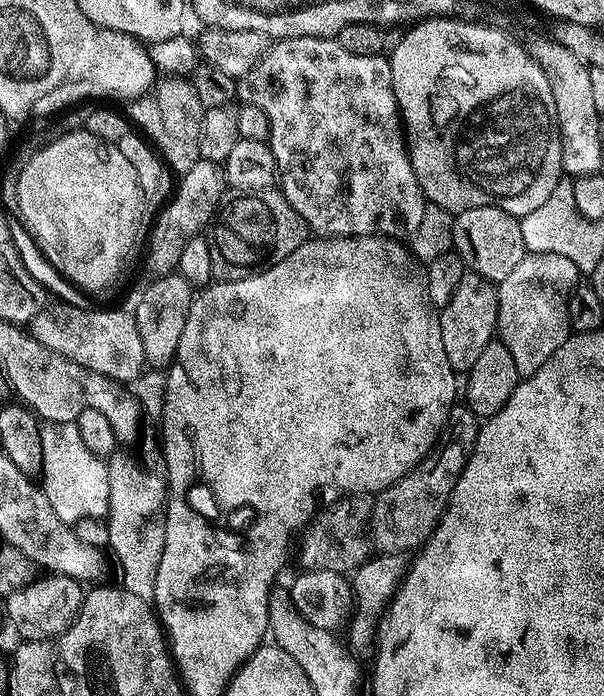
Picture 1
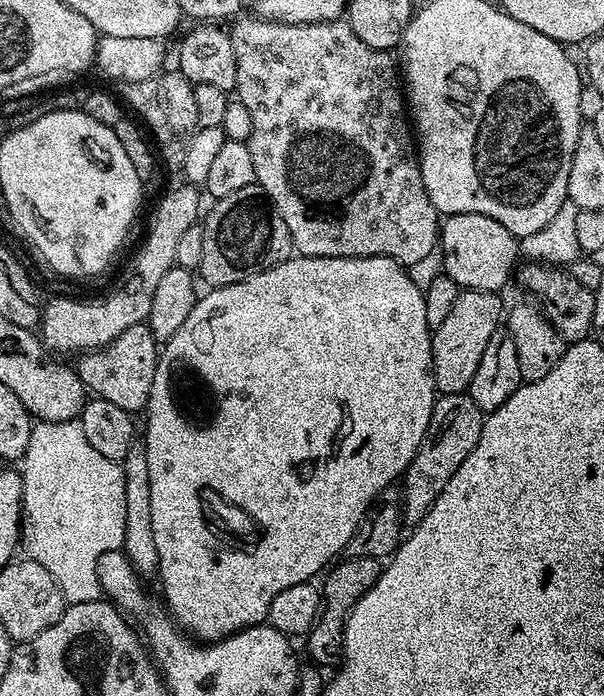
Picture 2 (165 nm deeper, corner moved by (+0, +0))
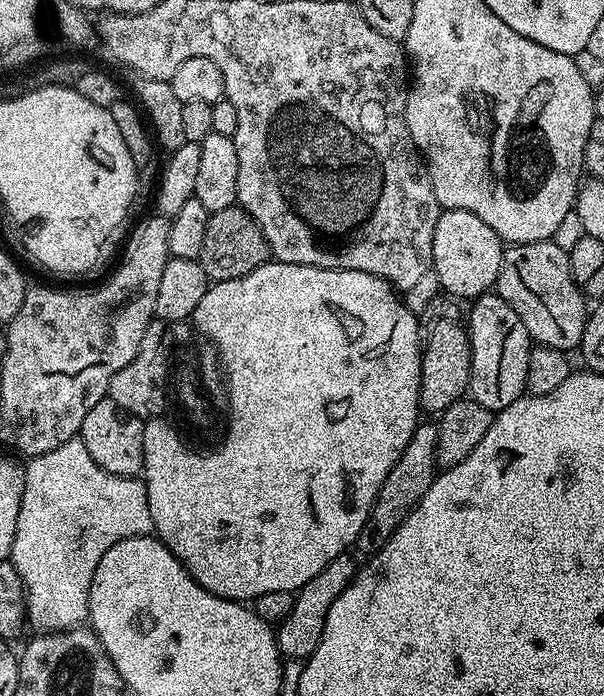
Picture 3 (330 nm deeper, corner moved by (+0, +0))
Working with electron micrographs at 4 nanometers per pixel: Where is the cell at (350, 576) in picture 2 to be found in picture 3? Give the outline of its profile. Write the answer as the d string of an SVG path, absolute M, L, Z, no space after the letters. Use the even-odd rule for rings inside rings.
M345 554L334 558L323 570L314 574L314 578L310 578L310 582L306 582L301 588L296 589L294 606L290 606L290 614L286 614L286 618L279 621L278 627L275 629L276 645L280 648L281 657L303 662L308 659L310 654L314 654L314 650L322 638L322 630L326 626L326 614L330 610L334 598L338 598L338 594L342 594L342 590L346 590L348 583L356 579L358 564L355 564L350 557L351 555Z

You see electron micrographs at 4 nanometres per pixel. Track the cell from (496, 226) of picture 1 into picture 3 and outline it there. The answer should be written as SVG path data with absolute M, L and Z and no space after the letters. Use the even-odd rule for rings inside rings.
M449 208L441 211L438 226L434 226L431 271L435 272L441 289L449 297L468 302L485 295L495 285L505 247L505 241L500 239L497 232L490 230L490 226L486 226L478 214Z

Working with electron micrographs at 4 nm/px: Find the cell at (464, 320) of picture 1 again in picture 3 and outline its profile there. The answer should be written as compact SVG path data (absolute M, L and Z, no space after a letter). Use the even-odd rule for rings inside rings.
M436 320L432 333L427 333L426 343L420 357L420 407L425 413L439 414L445 412L454 402L465 399L470 382L470 362L472 361L472 339L468 336L468 329L456 320Z

